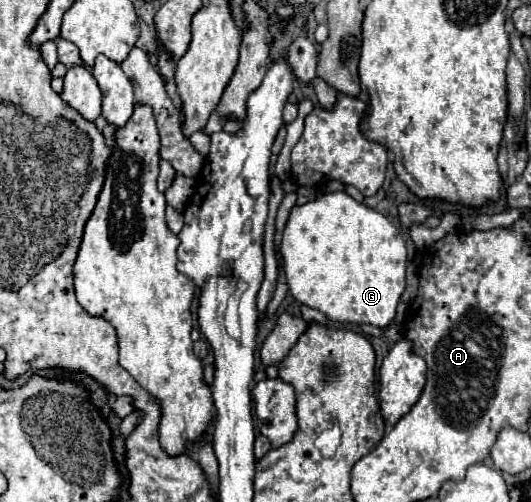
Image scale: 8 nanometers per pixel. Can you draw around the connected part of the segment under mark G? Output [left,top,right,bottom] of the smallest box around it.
[280,192,406,328]

